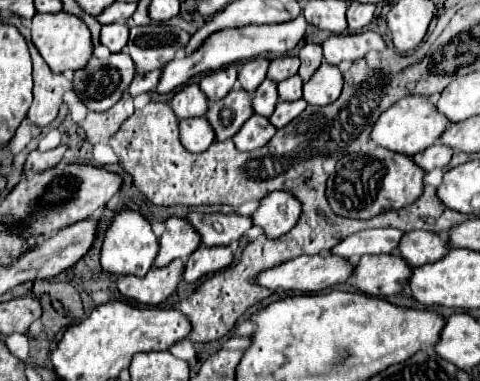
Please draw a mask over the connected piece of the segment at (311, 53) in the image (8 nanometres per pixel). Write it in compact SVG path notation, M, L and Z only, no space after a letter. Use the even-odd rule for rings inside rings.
M306 43L302 49L300 49L300 53L298 53L298 57L300 57L300 69L298 69L298 75L300 75L300 79L302 81L308 81L312 75L314 75L314 71L322 65L322 61L324 61L324 57L322 57L322 47L320 45L314 45L314 43Z

